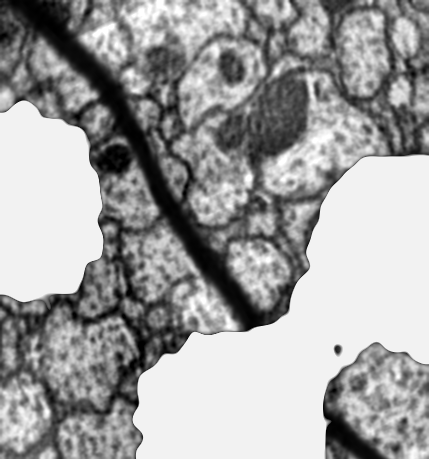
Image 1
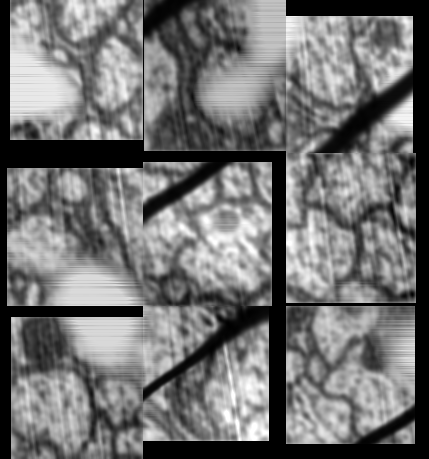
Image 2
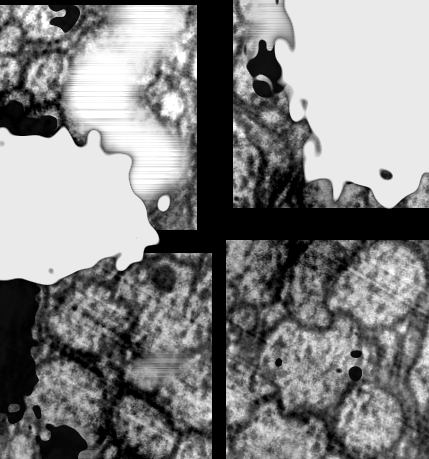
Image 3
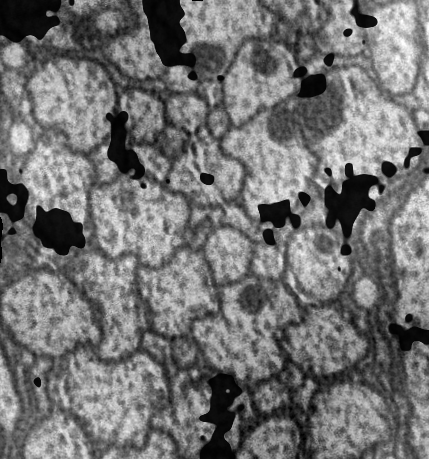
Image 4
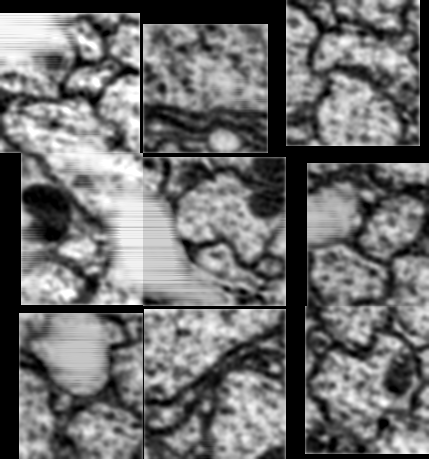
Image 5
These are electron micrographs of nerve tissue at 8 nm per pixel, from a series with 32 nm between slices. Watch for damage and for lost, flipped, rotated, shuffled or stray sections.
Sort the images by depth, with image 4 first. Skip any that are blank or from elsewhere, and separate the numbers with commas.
4, 5, 3, 2, 1

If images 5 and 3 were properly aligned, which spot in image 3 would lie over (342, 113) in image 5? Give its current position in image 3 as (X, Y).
(371, 299)

